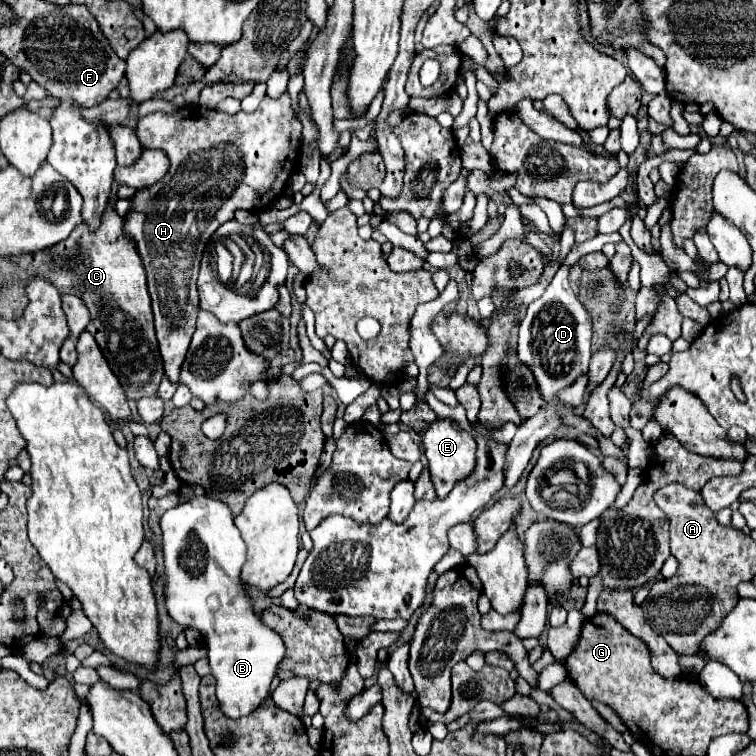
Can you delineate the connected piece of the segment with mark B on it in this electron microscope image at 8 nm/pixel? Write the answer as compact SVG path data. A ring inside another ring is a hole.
M196 496L168 512L164 512L164 516L160 518L160 528L162 528L162 554L164 554L164 604L166 604L166 612L168 616L182 628L194 628L202 634L204 638L204 644L208 648L208 660L210 660L210 674L216 678L216 698L220 702L220 710L224 712L224 716L228 718L242 718L242 716L248 716L250 712L254 712L264 700L270 698L270 684L272 684L272 676L276 674L278 670L278 664L282 662L284 658L284 642L280 640L280 636L262 624L260 616L254 612L254 606L252 606L252 598L248 596L246 592L246 584L244 580L240 578L240 570L242 570L242 564L246 560L246 546L244 546L244 540L240 538L240 532L238 528L234 526L234 518L232 518L232 512L230 508L224 504L224 502L218 502L218 500L212 500L212 498L206 498L206 496Z

